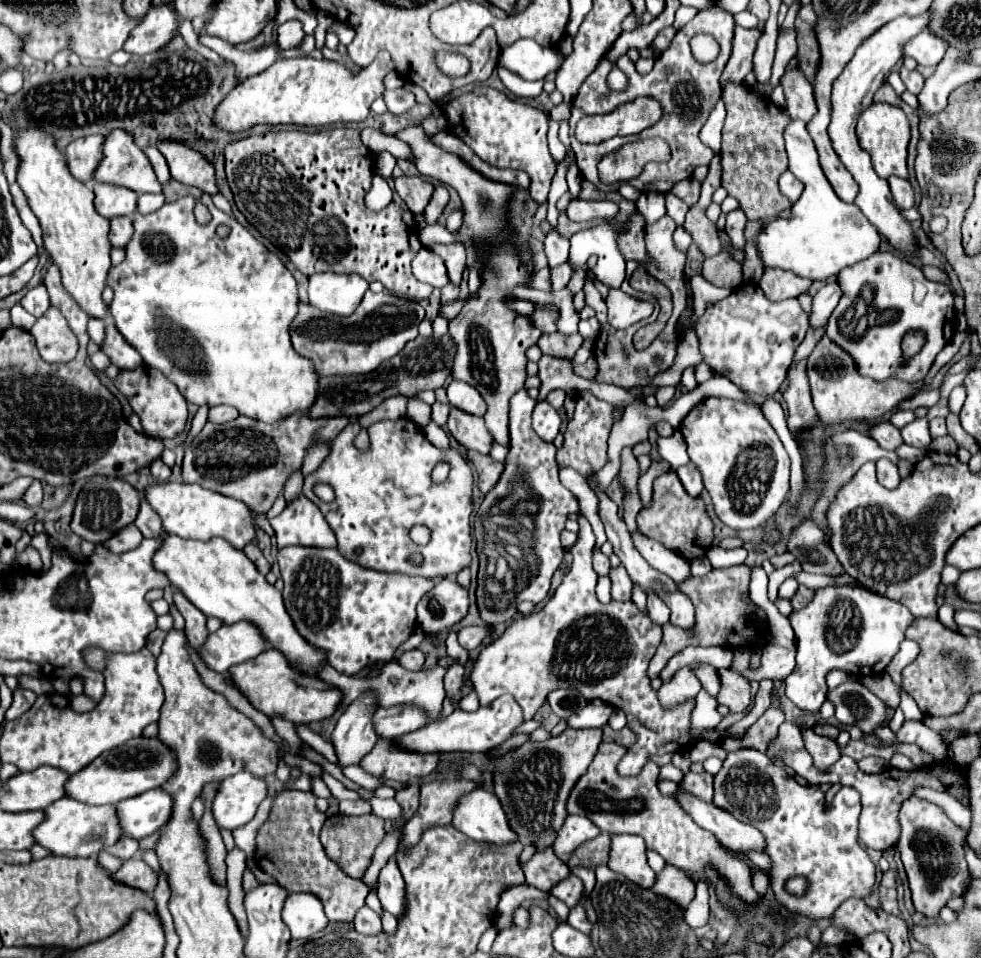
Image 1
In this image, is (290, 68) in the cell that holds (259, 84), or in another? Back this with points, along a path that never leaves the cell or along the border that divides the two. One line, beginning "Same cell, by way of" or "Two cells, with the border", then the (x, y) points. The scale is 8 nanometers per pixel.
Same cell, by way of (278, 68)

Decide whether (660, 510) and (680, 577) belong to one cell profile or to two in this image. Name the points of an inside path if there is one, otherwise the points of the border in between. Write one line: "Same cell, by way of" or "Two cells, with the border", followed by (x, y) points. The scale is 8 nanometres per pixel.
Two cells, with the border (640, 535), (662, 543), (668, 549), (679, 553), (679, 556), (685, 557), (685, 560), (690, 561)

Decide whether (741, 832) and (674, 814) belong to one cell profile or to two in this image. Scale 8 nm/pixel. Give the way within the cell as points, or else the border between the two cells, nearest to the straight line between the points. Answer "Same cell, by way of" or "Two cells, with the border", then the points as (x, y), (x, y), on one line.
Two cells, with the border (673, 795), (678, 805), (694, 820), (698, 827), (711, 831), (728, 849), (738, 854)

